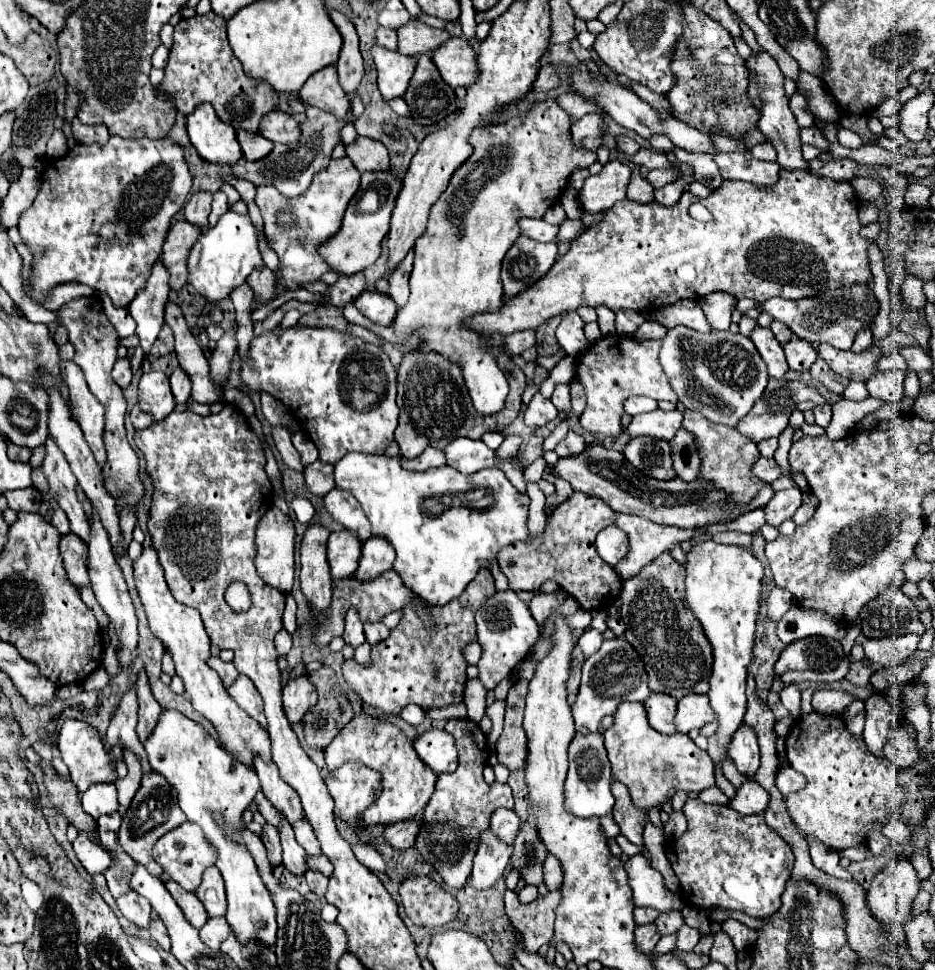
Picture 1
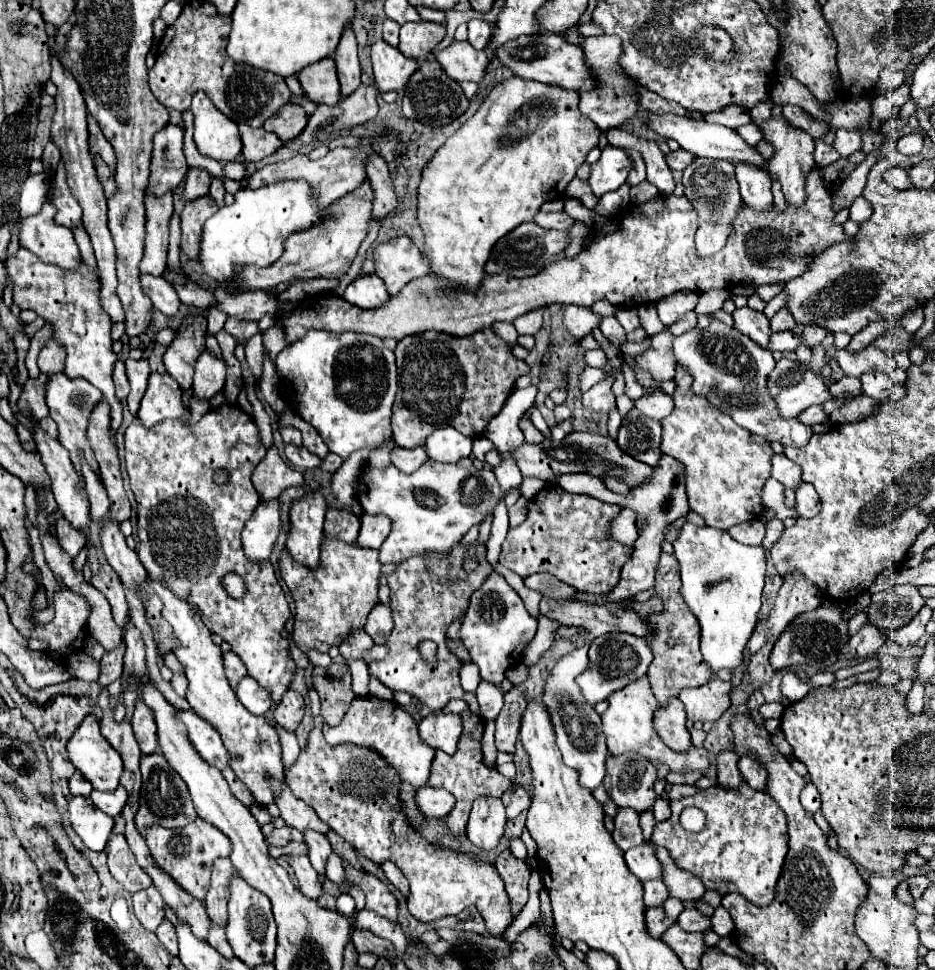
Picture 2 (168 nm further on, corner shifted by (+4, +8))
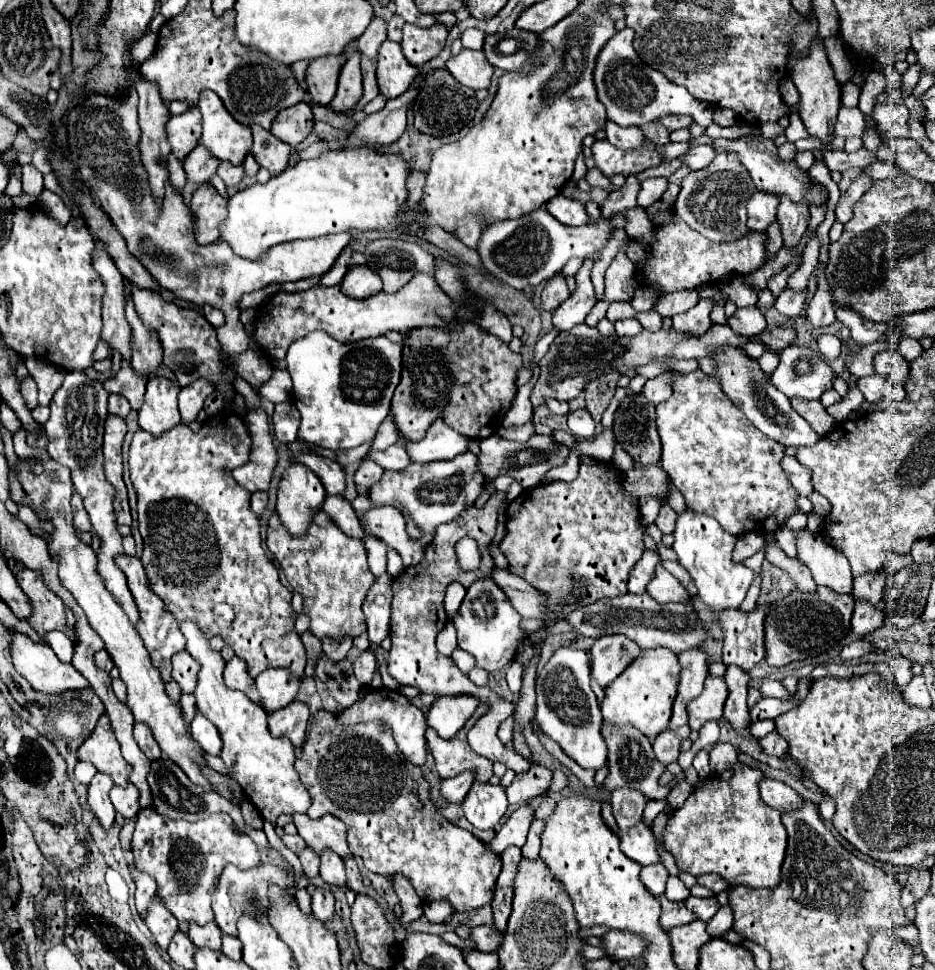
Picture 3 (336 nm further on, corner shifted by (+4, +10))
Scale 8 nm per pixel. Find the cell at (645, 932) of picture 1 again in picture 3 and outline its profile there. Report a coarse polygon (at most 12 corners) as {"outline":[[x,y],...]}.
{"outline":[[664,895],[662,905],[660,925],[664,931],[686,925],[696,915],[680,903],[668,901]]}

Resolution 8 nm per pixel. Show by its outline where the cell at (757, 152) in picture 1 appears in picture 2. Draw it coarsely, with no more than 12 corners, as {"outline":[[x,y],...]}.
{"outline":[[756,123],[738,127],[738,133],[750,145],[762,141]]}

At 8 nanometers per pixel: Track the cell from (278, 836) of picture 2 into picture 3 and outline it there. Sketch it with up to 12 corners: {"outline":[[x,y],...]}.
{"outline":[[284,835],[282,841],[294,853],[306,847],[300,835]]}

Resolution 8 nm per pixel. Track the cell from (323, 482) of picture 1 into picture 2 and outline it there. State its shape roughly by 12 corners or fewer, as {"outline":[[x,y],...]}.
{"outline":[[328,453],[320,469],[334,473],[344,459],[336,453]]}

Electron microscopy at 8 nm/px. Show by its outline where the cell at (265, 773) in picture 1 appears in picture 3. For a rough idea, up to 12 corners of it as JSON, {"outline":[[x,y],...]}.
{"outline":[[292,813],[300,837],[316,853],[350,855],[346,825],[334,815]]}

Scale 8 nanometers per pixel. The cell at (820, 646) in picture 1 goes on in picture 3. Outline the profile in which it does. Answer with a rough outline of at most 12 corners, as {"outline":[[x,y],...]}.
{"outline":[[792,591],[766,617],[766,663],[840,647],[852,595]]}

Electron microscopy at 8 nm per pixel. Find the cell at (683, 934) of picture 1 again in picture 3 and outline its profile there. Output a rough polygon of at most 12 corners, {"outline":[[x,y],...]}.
{"outline":[[688,897],[684,905],[698,919],[710,921],[718,911],[716,899]]}

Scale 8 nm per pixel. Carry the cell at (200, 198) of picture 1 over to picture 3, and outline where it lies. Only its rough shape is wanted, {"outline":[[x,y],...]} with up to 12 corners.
{"outline":[[202,145],[182,161],[188,181],[202,185],[216,175],[220,161]]}

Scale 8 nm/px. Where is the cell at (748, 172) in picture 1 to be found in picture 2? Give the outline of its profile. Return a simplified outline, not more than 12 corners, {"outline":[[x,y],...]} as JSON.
{"outline":[[736,165],[742,201],[754,211],[772,209],[770,175]]}

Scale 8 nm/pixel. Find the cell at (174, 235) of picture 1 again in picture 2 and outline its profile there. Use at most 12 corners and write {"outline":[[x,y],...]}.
{"outline":[[210,195],[188,201],[182,215],[182,251],[198,257],[202,227],[218,211]]}

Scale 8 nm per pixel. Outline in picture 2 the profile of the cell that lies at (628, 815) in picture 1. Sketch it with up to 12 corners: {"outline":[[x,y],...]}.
{"outline":[[638,753],[608,755],[604,787],[618,807],[656,801],[658,769]]}

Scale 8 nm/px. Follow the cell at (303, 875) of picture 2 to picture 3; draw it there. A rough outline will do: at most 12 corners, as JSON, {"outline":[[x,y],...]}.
{"outline":[[314,887],[312,913],[322,923],[334,915],[330,889]]}

